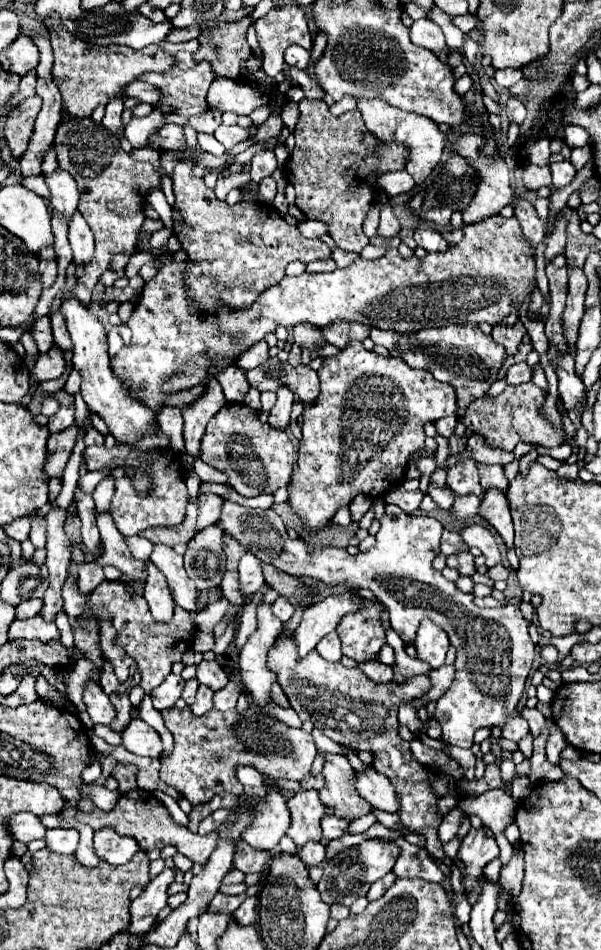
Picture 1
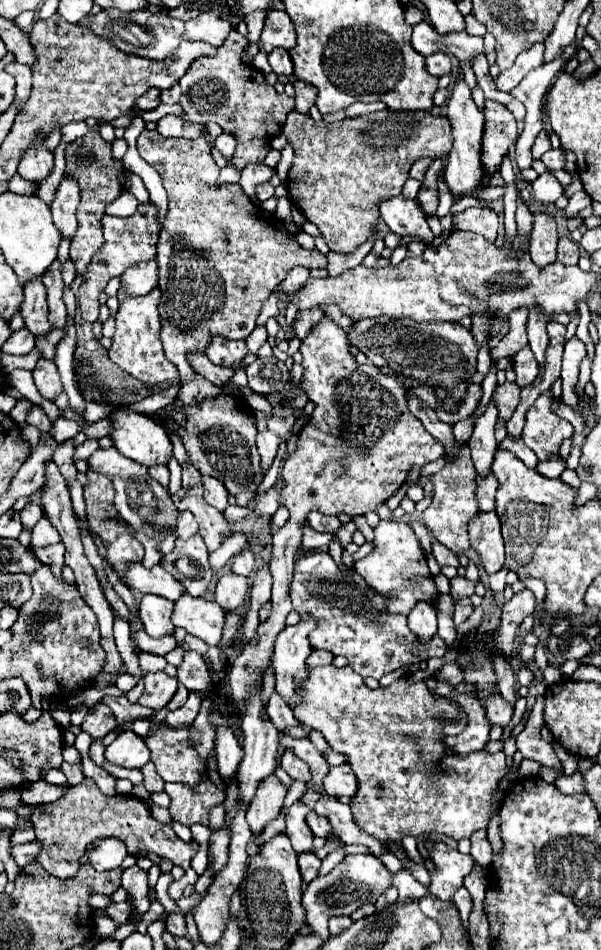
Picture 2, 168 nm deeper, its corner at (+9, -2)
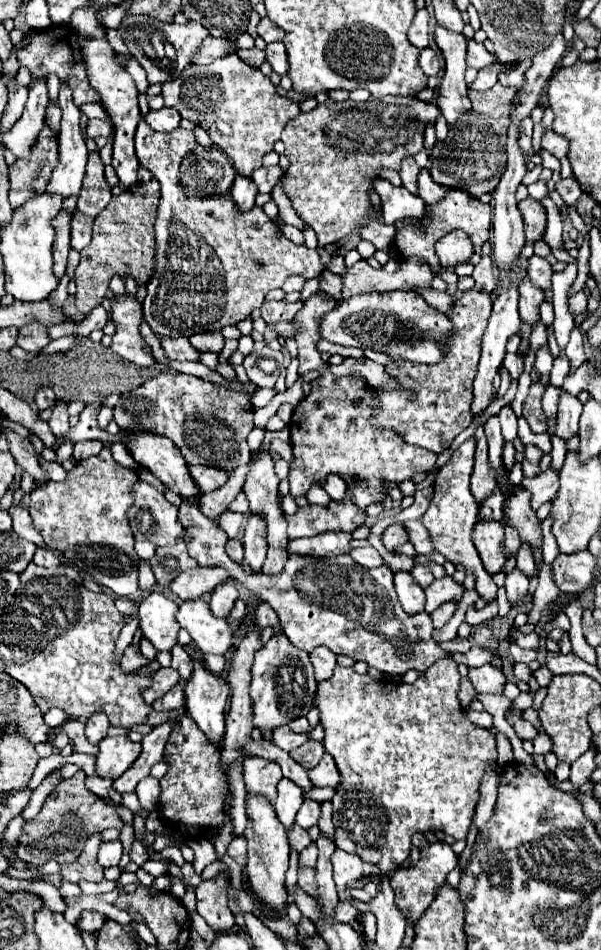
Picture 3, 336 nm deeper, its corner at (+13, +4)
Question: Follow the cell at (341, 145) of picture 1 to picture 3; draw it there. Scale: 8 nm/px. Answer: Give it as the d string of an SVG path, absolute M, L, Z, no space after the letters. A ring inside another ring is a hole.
M383 97L369 99L365 103L357 101L333 101L327 99L319 103L313 111L301 113L297 119L285 125L281 141L285 145L285 157L291 161L289 171L281 179L281 187L293 203L297 215L313 227L319 237L319 245L329 245L341 239L355 235L369 217L369 195L371 179L377 177L377 169L391 167L399 171L399 165L405 157L415 155L423 149L423 131L429 121L435 121L439 115L439 107L435 103L425 103L417 97Z

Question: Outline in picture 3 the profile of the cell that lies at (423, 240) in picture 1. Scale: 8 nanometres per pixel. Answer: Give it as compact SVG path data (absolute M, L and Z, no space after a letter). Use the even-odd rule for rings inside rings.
M375 179L373 189L379 193L383 203L383 219L387 225L405 217L423 217L425 203L405 187L395 187L387 179Z

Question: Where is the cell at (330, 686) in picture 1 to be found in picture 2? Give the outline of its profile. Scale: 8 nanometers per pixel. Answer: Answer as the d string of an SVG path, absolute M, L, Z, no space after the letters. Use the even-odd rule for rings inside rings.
M333 665L309 667L309 679L301 691L301 703L291 707L291 711L301 725L319 731L333 751L347 755L351 769L359 779L359 791L351 805L353 821L369 835L387 843L389 839L401 841L405 835L427 837L431 831L437 831L459 841L471 837L477 829L487 829L491 795L507 773L505 753L499 751L489 755L485 751L475 751L461 757L447 749L441 741L441 723L457 719L457 705L445 697L433 697L423 681L409 683L397 679L389 687L369 689L361 675L353 673L349 665L343 669Z

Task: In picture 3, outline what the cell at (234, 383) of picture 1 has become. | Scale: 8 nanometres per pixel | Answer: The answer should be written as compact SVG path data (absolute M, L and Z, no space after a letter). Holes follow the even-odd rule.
M157 337L165 355L169 359L177 359L177 361L199 361L199 351L195 351L189 343L187 337Z

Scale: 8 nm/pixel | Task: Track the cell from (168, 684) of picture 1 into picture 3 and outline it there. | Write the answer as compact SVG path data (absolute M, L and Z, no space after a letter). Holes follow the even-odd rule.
M173 667L167 669L159 669L153 677L153 685L143 693L143 699L153 703L155 699L163 697L171 687L175 687L179 683L179 673Z

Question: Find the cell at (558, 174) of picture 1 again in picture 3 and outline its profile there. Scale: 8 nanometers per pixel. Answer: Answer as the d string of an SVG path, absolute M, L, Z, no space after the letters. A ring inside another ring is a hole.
M545 131L543 133L543 139L541 139L541 147L543 149L547 149L551 155L555 155L557 159L561 159L561 157L565 157L565 153L569 151L569 139L565 139L565 137L561 137L561 135L557 135L555 131Z

